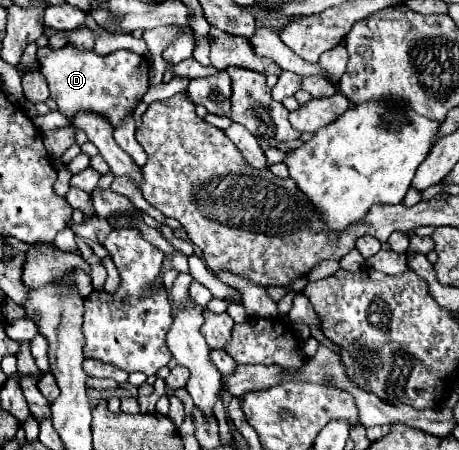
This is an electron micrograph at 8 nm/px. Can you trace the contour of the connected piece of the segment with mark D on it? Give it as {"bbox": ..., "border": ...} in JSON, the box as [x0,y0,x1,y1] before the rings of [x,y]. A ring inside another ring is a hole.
{"bbox":[38,45,150,127],"border":[[[64,45],[58,51],[42,47],[38,49],[38,63],[40,73],[48,81],[50,97],[58,103],[58,111],[70,121],[80,111],[94,111],[118,127],[138,107],[142,95],[148,91],[150,63],[132,51],[114,51],[100,57],[94,51],[76,51],[72,45]]]}

